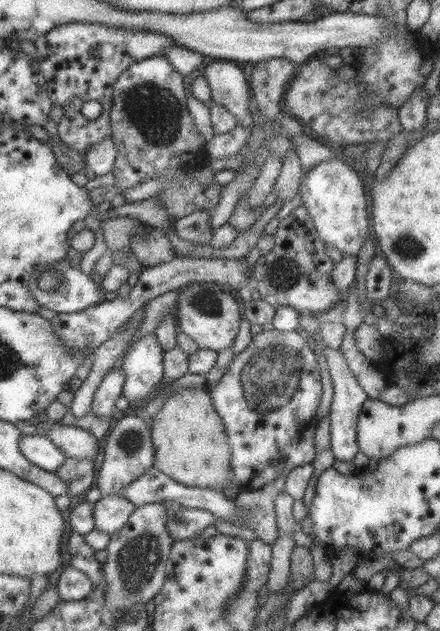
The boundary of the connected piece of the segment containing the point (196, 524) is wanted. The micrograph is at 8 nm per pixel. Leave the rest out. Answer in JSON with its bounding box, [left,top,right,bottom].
[162,500,216,541]

